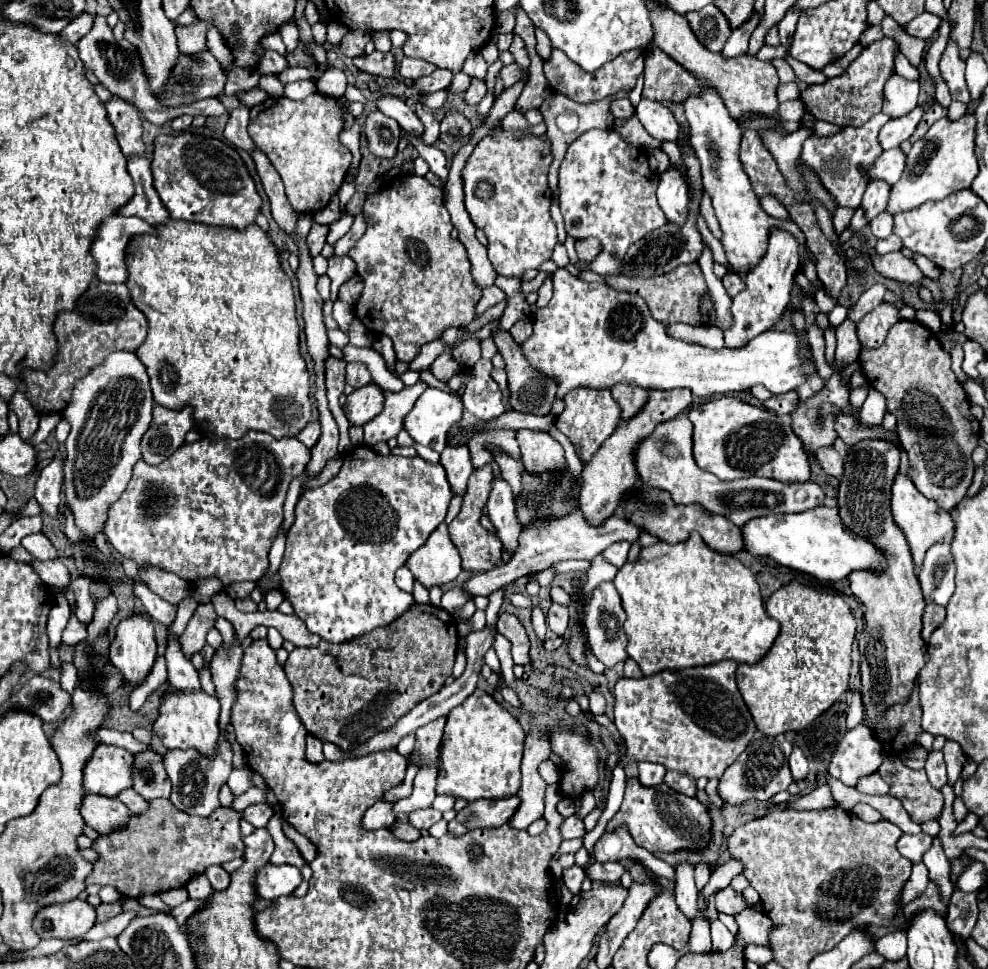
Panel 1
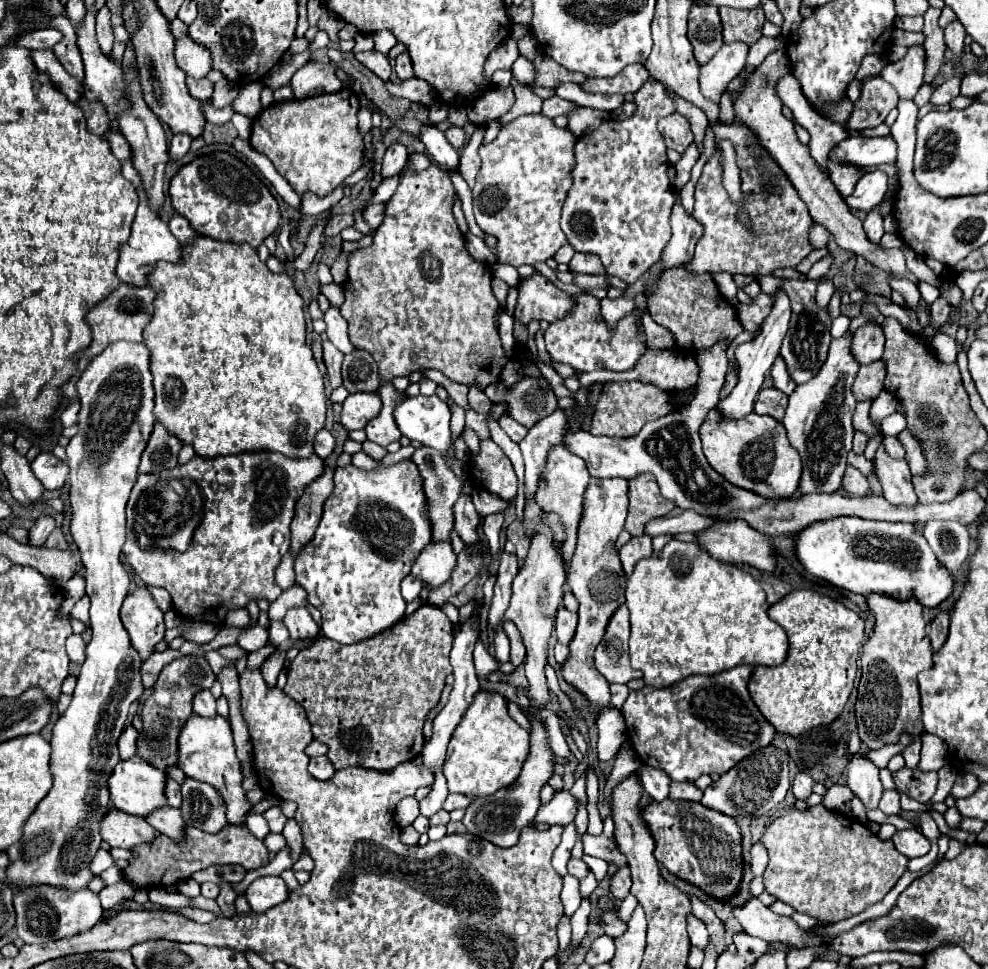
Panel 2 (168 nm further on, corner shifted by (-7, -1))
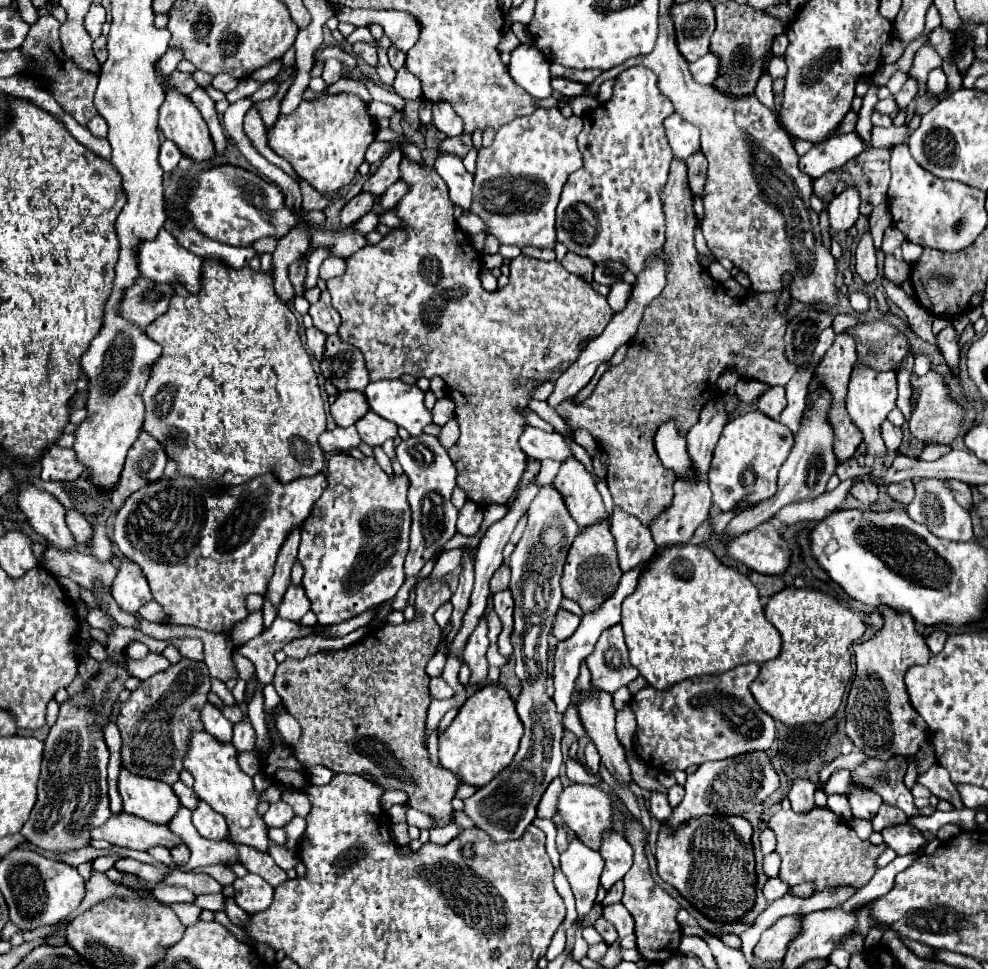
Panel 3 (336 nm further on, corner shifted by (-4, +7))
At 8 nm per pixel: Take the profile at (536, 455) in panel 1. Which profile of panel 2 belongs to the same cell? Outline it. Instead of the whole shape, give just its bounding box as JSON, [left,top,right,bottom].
[537,446,589,562]

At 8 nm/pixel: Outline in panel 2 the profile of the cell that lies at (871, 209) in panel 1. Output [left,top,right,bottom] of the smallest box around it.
[863,208,883,244]

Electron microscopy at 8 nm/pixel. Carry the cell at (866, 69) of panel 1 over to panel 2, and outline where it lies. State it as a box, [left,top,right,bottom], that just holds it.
[847,76,899,130]

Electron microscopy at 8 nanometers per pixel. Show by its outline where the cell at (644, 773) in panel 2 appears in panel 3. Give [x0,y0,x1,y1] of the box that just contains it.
[650,790,672,820]

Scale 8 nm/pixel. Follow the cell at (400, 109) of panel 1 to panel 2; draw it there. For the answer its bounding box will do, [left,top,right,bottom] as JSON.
[421,124,459,174]

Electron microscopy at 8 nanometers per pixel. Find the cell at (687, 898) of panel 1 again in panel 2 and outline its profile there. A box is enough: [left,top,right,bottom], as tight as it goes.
[689,916,709,950]

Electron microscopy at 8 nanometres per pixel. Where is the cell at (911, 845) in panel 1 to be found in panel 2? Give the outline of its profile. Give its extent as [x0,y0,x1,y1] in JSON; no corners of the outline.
[891,830,931,858]

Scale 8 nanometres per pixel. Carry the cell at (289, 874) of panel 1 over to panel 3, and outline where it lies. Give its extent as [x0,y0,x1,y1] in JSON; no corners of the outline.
[232,874,274,914]

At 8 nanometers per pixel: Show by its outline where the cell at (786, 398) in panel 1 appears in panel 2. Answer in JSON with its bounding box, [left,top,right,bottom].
[755,388,787,420]

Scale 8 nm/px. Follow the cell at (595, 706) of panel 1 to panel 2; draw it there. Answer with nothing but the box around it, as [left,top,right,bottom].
[597,708,625,762]

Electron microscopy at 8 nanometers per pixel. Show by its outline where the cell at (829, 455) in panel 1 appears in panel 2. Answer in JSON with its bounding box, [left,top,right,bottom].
[843,466,871,496]

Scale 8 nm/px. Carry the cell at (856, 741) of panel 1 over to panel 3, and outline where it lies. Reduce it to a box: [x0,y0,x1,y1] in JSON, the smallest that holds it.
[848,784,882,818]

